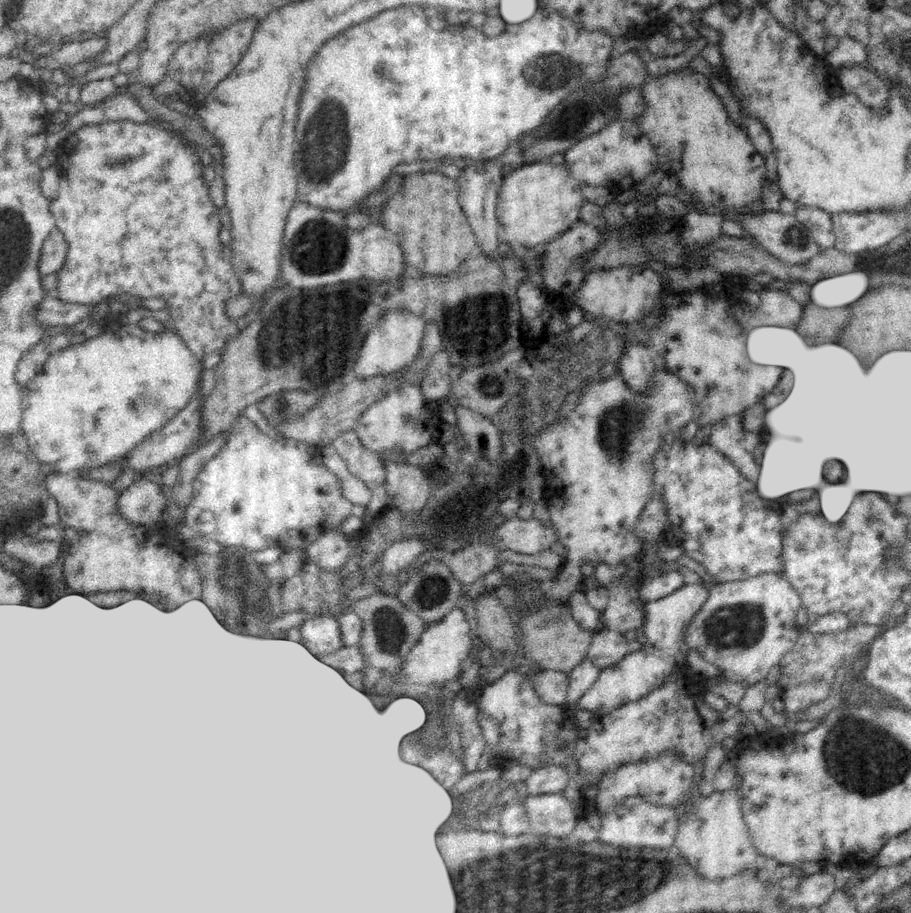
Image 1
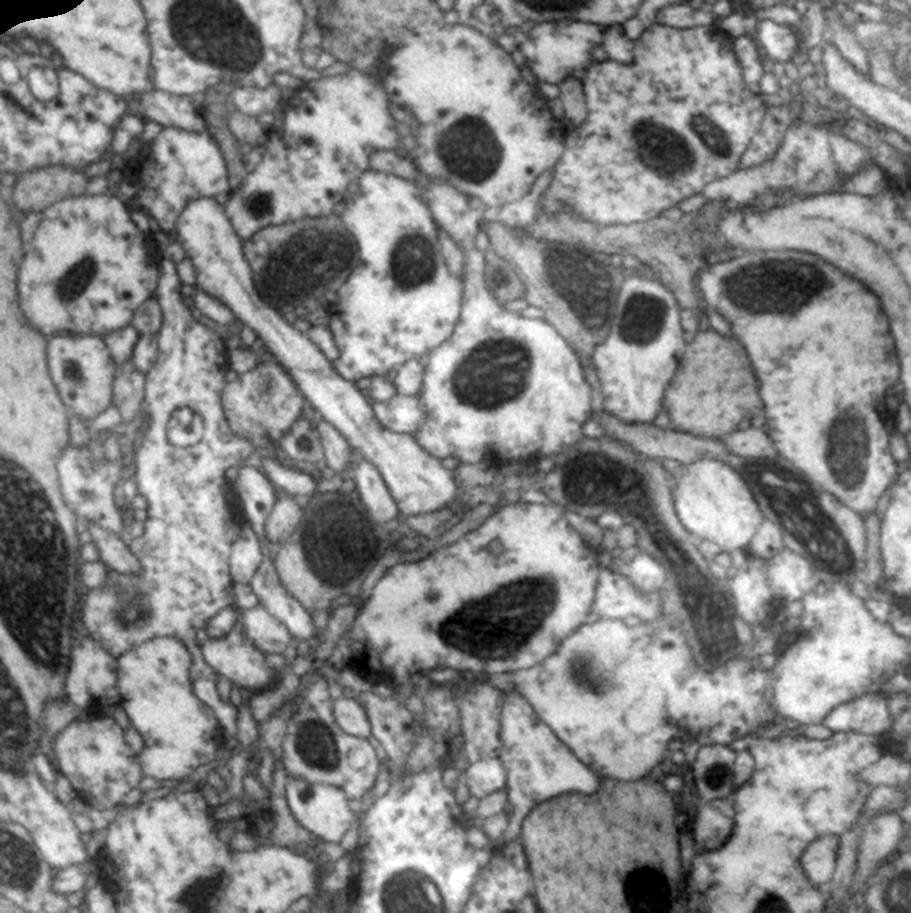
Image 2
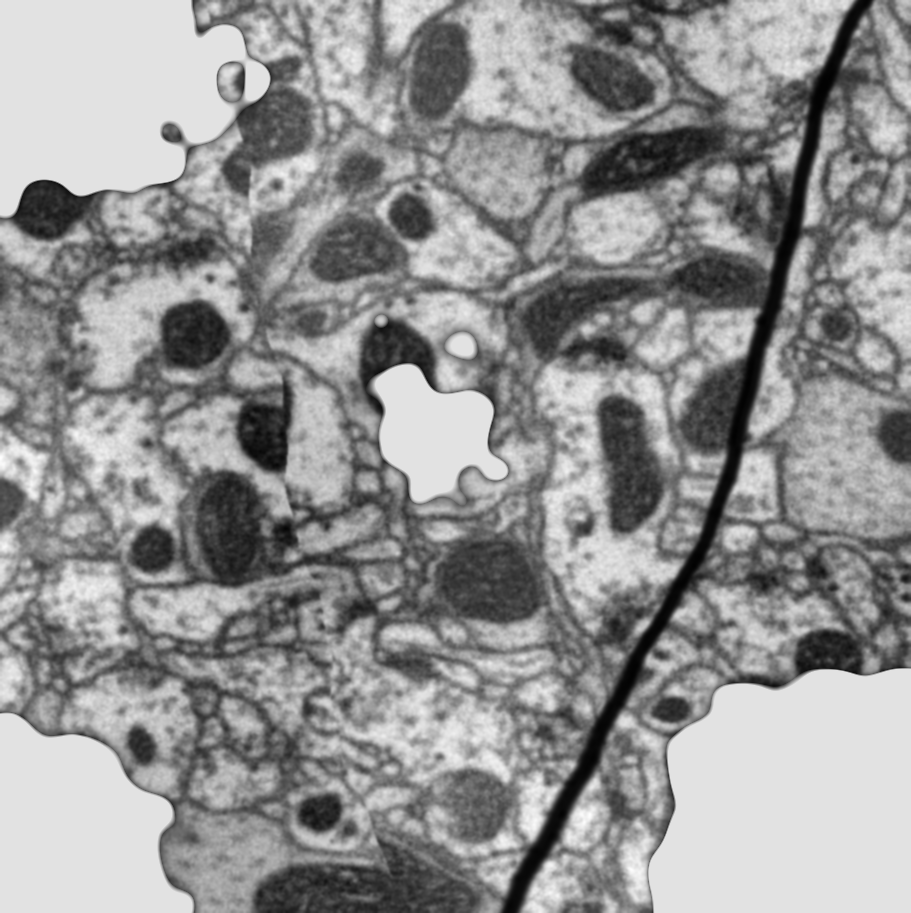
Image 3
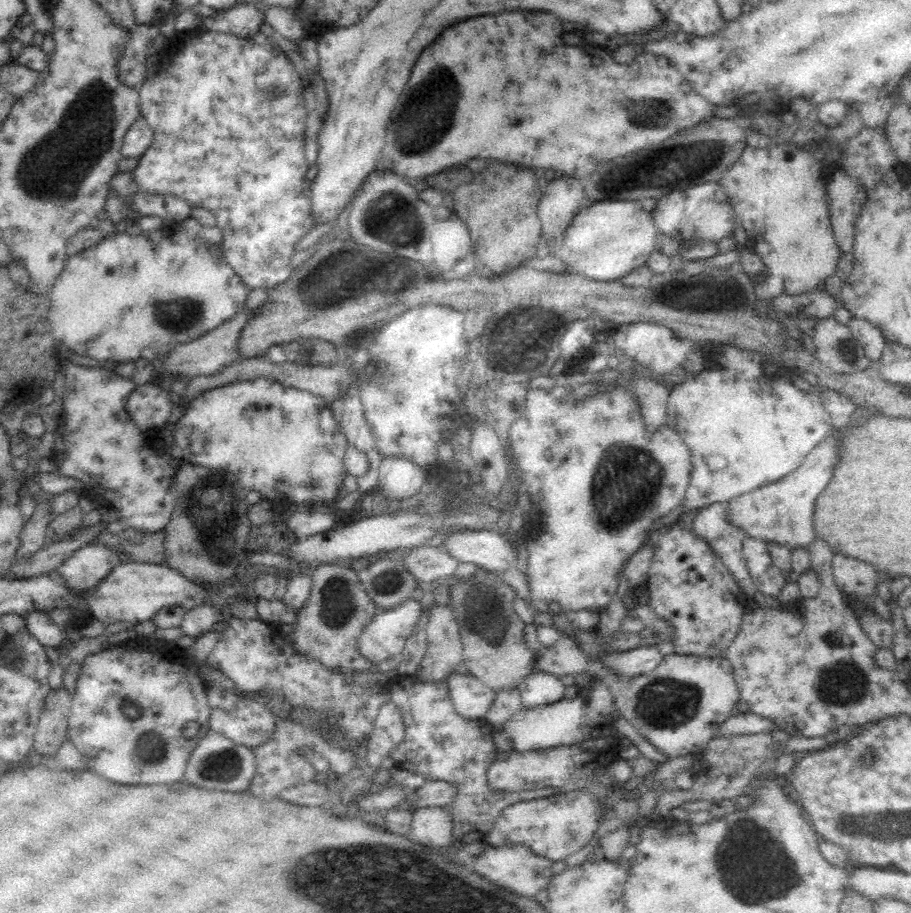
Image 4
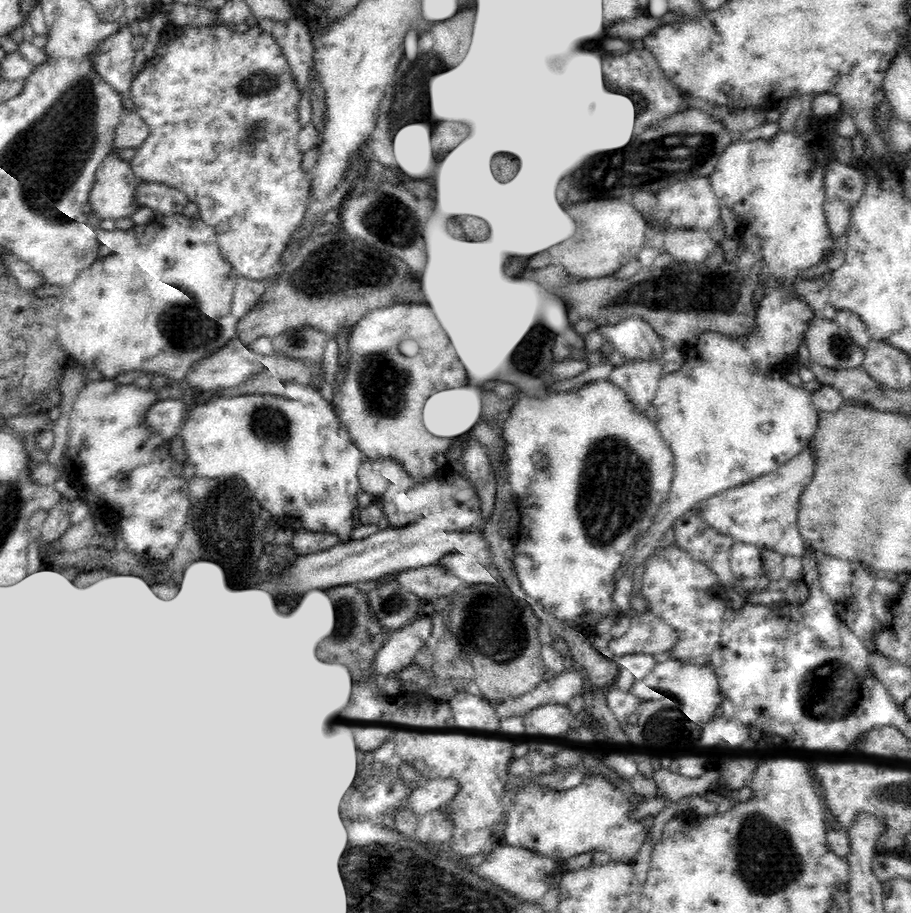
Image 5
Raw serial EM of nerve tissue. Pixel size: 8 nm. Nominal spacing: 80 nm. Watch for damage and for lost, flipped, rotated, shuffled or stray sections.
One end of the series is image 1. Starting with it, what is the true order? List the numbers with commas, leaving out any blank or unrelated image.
1, 4, 5, 2, 3

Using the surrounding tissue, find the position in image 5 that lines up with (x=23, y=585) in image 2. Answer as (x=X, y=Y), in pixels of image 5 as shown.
(x=404, y=903)

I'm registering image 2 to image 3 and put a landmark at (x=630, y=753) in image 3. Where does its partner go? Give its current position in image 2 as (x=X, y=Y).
(x=246, y=771)

